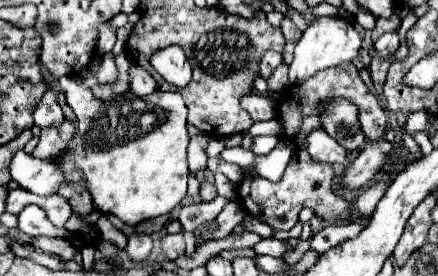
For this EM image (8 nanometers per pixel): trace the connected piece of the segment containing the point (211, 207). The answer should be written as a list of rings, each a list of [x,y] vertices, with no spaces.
[[[217,196],[213,202],[201,202],[201,204],[189,204],[183,206],[183,228],[187,228],[189,232],[193,232],[199,224],[217,218],[217,214],[223,210],[225,204],[229,204],[229,198]]]

